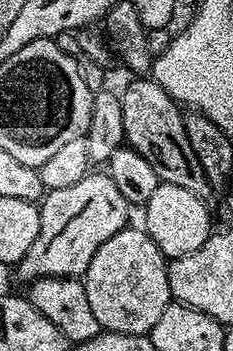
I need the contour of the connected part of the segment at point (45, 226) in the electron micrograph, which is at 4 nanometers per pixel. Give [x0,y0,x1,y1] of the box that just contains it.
[16,170,132,282]

